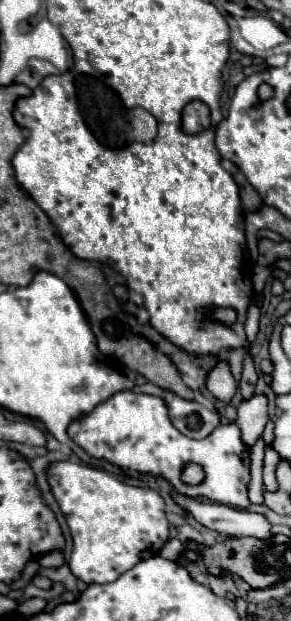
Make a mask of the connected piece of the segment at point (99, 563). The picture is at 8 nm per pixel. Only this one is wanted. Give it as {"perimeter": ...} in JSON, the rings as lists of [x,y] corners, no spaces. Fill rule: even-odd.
{"perimeter":[[[69,460],[53,464],[47,476],[73,536],[69,568],[85,584],[117,580],[137,562],[157,556],[169,540],[165,502],[159,492],[129,486],[103,470]]]}

